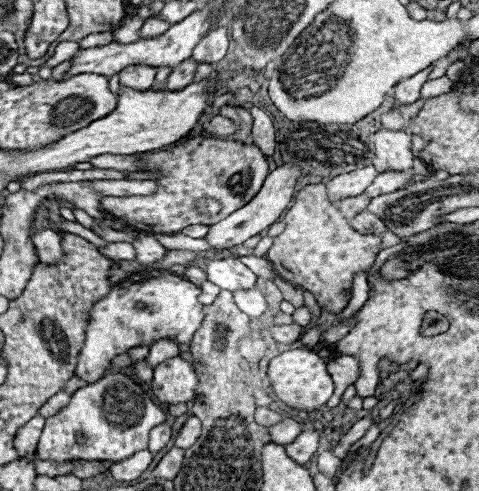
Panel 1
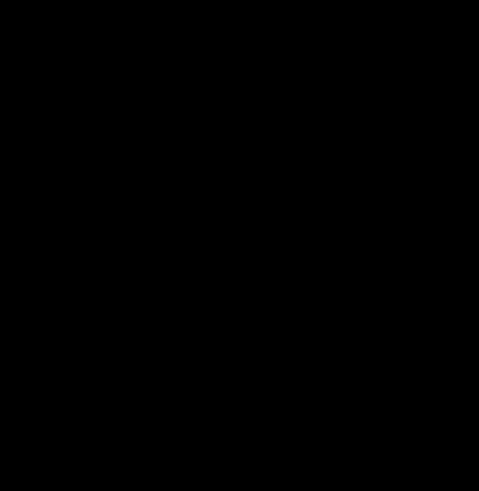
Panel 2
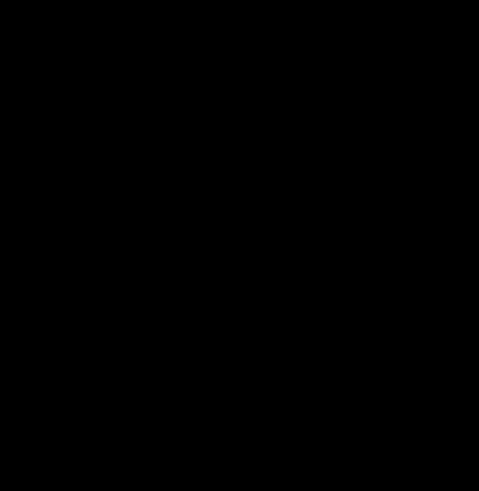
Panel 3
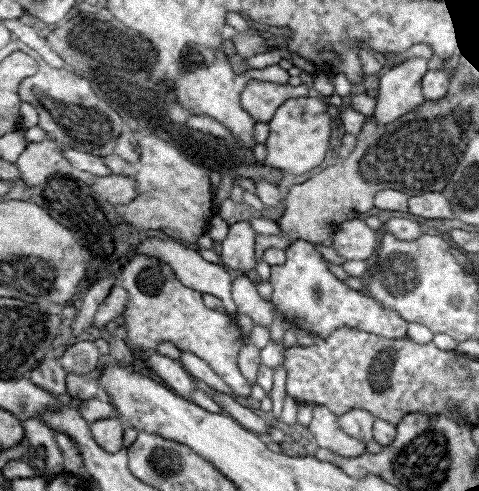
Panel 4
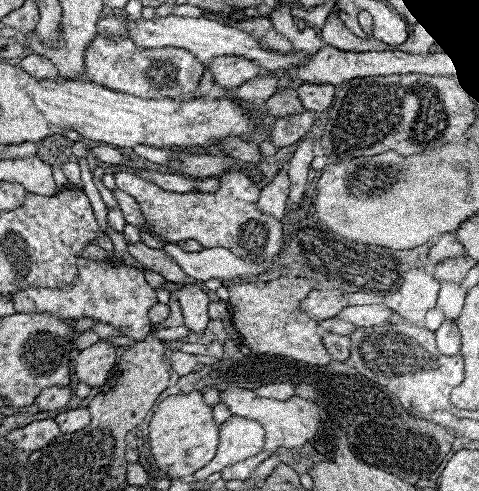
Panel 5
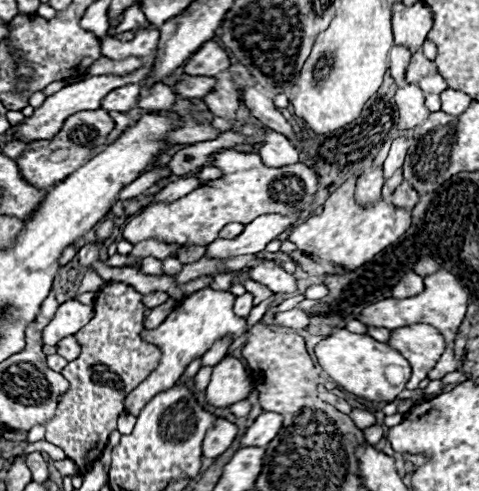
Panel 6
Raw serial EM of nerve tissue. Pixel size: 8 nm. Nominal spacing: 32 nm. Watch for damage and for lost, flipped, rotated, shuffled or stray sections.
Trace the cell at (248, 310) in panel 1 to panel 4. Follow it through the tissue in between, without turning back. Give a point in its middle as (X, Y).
(260, 224)

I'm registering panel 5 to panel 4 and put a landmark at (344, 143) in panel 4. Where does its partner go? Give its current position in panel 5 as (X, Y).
(136, 451)

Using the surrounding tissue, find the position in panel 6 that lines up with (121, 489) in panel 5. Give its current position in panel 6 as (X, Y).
(361, 437)

